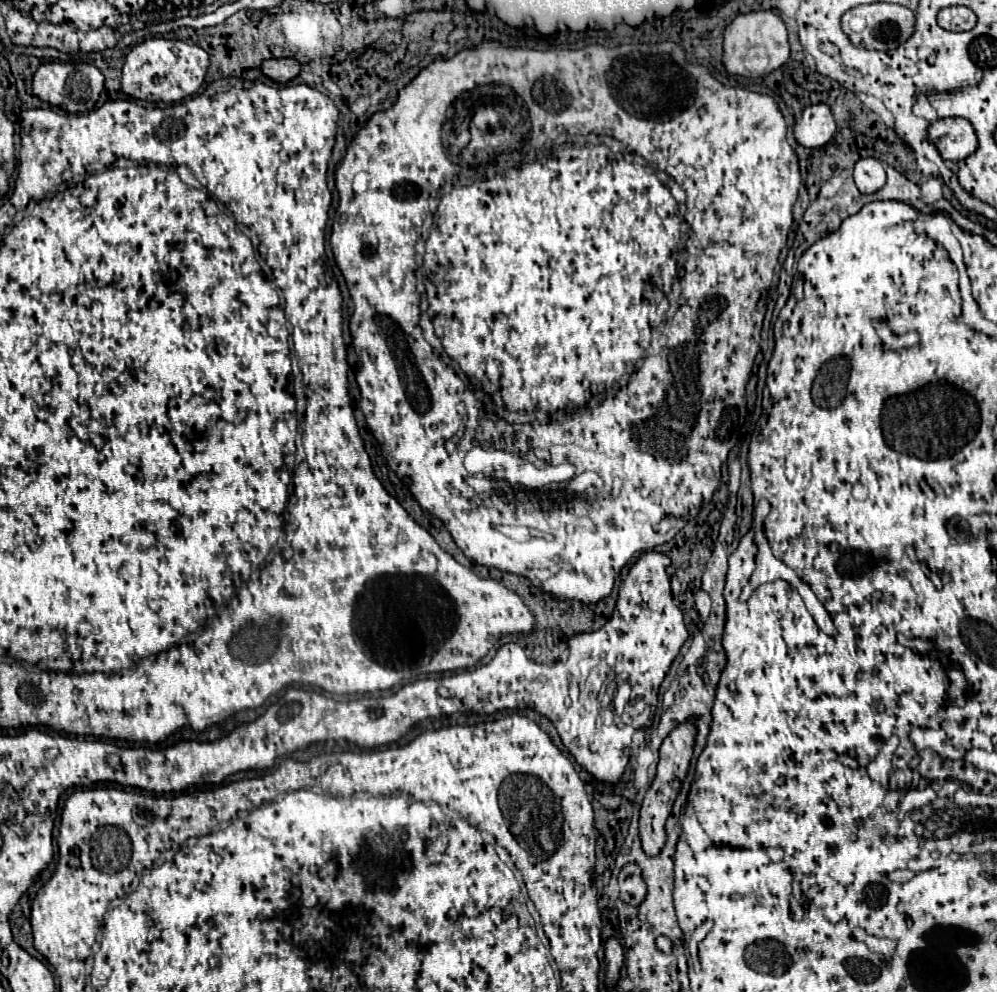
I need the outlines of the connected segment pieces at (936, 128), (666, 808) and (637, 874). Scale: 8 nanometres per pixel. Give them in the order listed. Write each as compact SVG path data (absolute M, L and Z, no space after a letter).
M937 119L927 129L929 141L945 161L963 161L977 147L977 137L965 119Z
M687 719L685 723L681 723L681 727L675 727L667 739L663 741L661 749L659 749L659 765L657 765L657 775L653 785L649 787L643 805L641 805L641 819L639 819L639 835L641 835L641 843L647 855L657 855L667 839L665 835L665 821L671 815L675 797L679 795L679 789L687 777L687 769L693 757L693 749L695 749L695 737L697 737L697 723L695 719Z
M627 863L621 869L619 887L621 887L621 899L629 905L639 905L645 899L647 885L641 877L641 869L635 863Z

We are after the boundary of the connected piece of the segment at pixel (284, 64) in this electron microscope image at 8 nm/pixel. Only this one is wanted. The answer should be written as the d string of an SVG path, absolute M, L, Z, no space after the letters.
M269 59L261 65L263 73L275 83L289 83L301 71L301 65L295 59Z

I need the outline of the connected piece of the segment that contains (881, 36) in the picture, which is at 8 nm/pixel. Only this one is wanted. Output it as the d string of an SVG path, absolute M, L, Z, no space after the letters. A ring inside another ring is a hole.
M893 3L859 5L843 15L843 31L849 35L853 45L877 51L889 51L905 43L913 33L913 25L913 11ZM855 17L865 19L863 31L851 29L851 21Z

